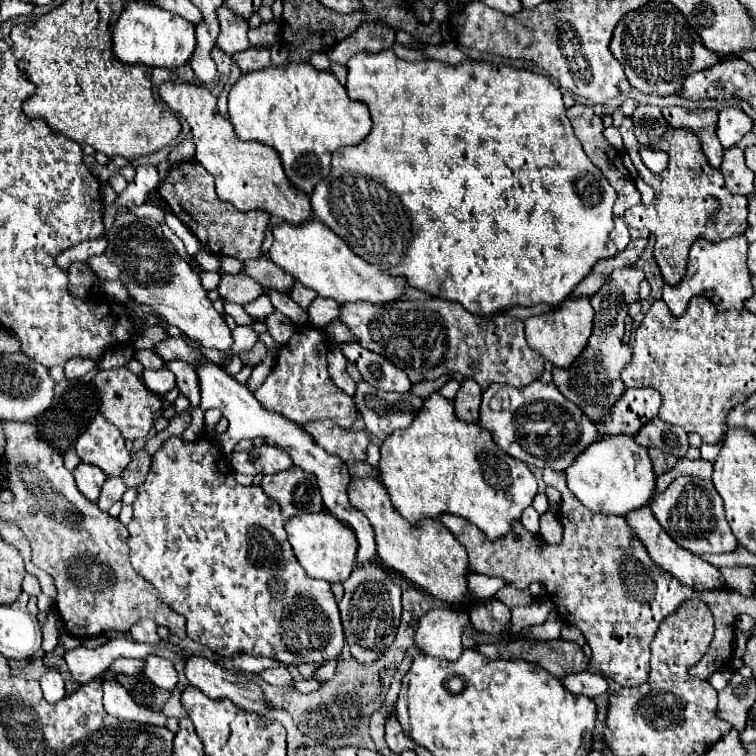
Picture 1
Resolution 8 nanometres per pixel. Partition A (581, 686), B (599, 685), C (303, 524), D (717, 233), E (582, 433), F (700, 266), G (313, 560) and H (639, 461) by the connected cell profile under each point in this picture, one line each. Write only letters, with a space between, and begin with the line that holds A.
A B
C G
D
E
F
H

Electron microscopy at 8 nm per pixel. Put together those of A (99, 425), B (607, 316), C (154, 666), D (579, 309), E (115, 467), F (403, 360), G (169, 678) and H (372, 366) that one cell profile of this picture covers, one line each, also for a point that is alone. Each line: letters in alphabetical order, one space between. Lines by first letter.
A E
B
C G
D
F
H

